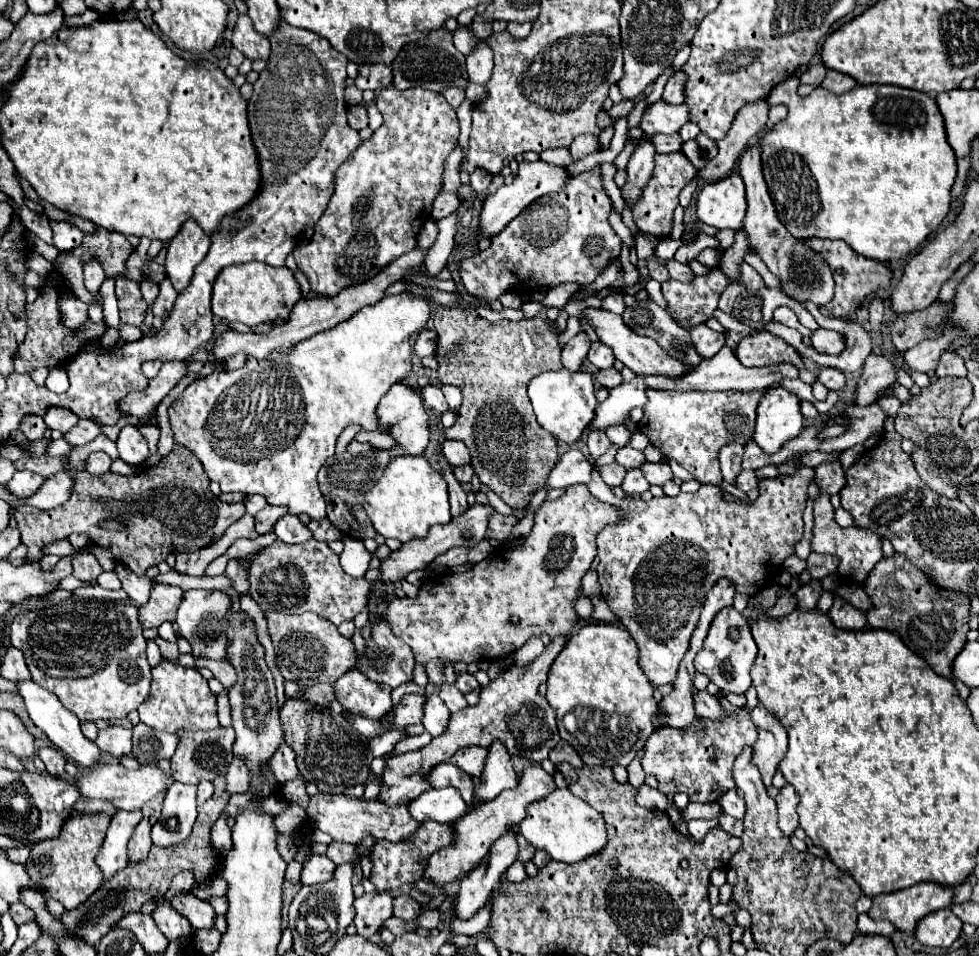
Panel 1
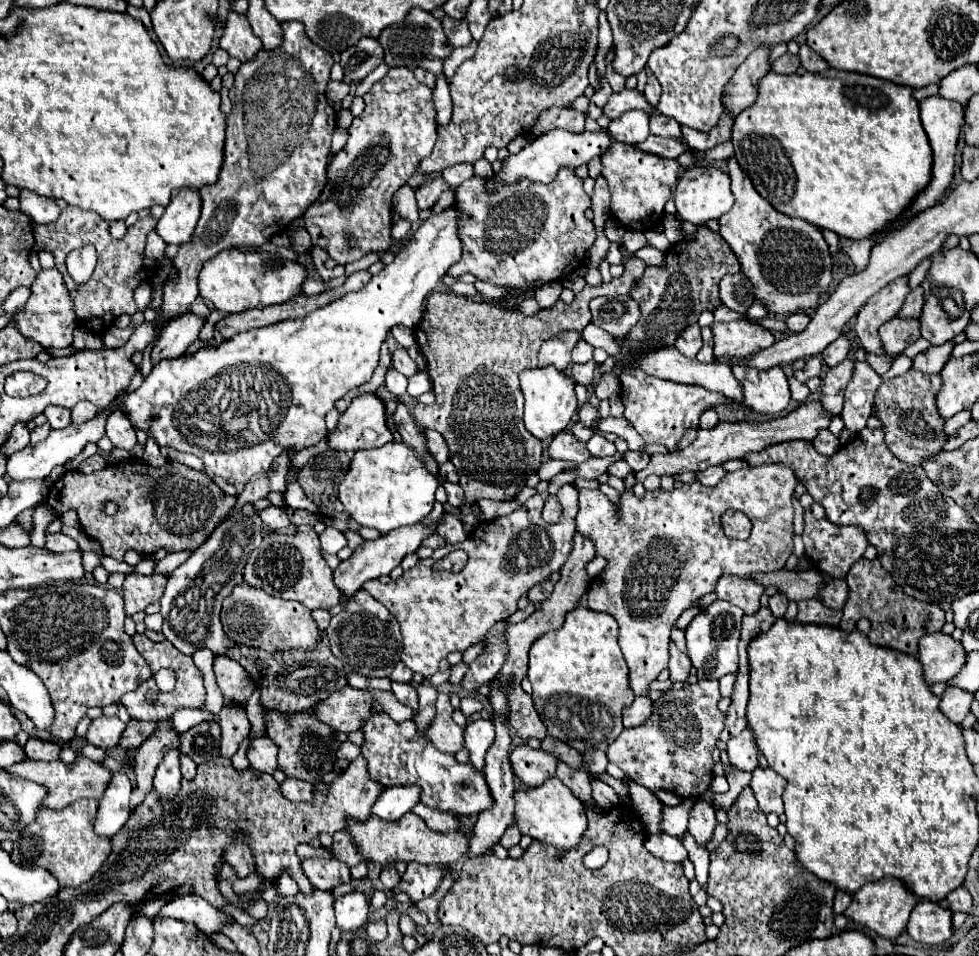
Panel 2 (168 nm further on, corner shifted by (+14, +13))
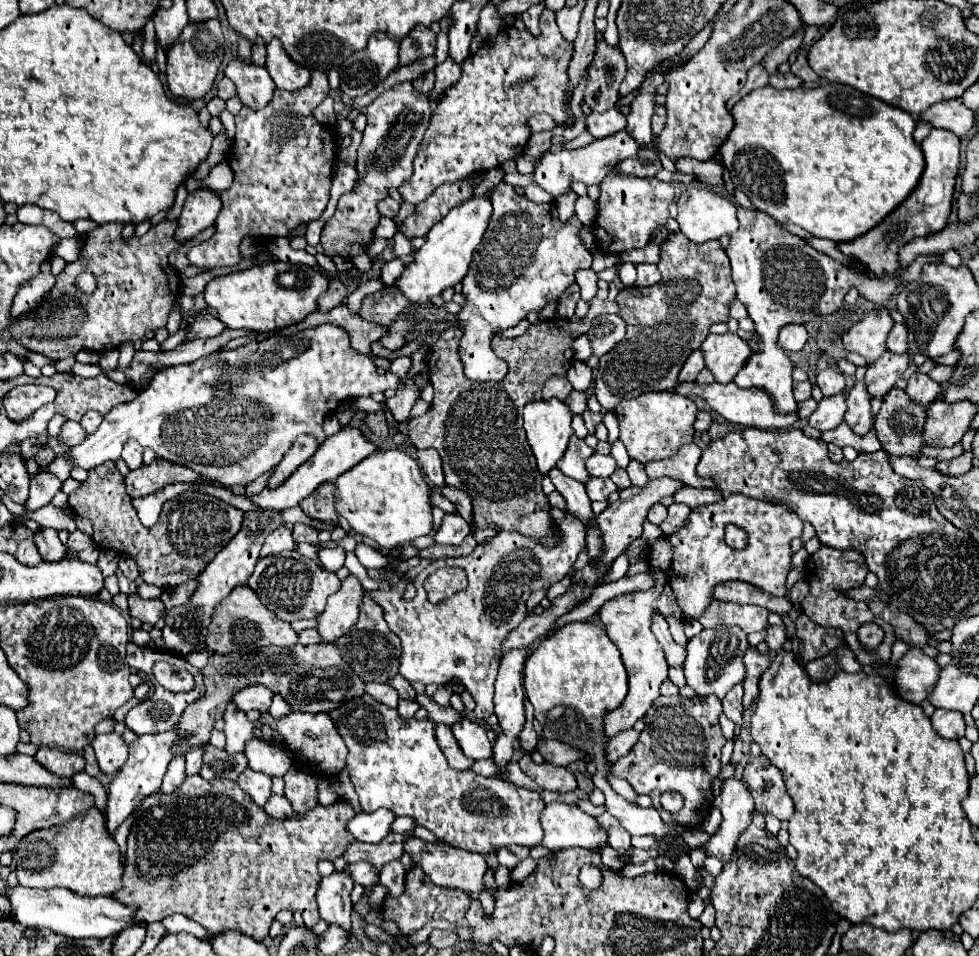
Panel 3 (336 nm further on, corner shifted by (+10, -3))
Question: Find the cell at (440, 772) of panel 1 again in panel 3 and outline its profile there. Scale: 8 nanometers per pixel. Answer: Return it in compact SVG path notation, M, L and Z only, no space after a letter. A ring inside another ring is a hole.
M358 696L342 704L330 712L332 720L338 724L338 732L342 734L350 754L346 758L352 782L356 784L356 794L360 800L362 810L374 812L378 808L390 808L398 816L410 816L416 820L418 826L428 828L434 836L442 838L446 844L464 848L470 852L478 852L486 858L488 867L495 872L496 852L502 846L520 844L520 846L538 846L542 842L542 828L540 828L540 814L544 810L544 802L536 792L518 788L510 782L504 782L496 776L484 778L474 774L472 770L454 770L448 766L442 750L436 744L434 736L434 722L430 720L404 720L394 708L386 708L386 704L374 700L372 696Z

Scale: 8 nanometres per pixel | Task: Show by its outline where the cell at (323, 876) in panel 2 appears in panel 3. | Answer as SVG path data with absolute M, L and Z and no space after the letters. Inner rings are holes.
M334 872L334 874L320 880L320 886L318 886L318 892L316 892L320 916L328 924L338 924L338 926L346 928L348 934L351 934L352 930L353 903L351 892L353 887L354 882L350 880L348 874Z

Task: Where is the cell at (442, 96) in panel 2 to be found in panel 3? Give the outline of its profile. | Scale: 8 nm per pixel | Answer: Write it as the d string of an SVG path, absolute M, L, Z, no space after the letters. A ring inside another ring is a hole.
M446 16L446 18L440 22L440 26L442 26L442 32L438 34L438 46L436 46L436 52L434 52L436 64L444 62L446 56L448 56L448 26L450 26L450 18Z

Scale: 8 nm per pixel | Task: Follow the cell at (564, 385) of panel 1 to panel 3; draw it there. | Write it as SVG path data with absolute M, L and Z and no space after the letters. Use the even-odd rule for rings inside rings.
M558 398L536 400L536 402L526 404L526 408L524 408L524 428L526 428L528 444L530 444L530 448L536 456L536 462L538 462L538 470L542 474L548 474L556 466L556 462L562 458L562 454L568 446L568 440L574 434L570 422L572 422L572 412L566 406L566 402L562 402Z

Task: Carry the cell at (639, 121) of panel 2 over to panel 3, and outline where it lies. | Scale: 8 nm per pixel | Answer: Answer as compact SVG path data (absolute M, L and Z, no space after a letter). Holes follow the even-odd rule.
M660 66L656 68L658 72L648 78L640 90L640 96L630 104L630 114L628 114L628 126L626 126L626 132L640 144L640 146L650 146L652 140L654 140L654 134L652 134L652 128L650 128L650 118L652 118L652 112L654 112L654 94L656 94L656 88L664 82L662 76L666 70L662 70Z

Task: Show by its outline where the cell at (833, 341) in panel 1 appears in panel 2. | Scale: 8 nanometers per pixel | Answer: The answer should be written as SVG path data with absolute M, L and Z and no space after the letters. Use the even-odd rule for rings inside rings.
M796 312L786 318L786 328L790 332L802 332L808 326L808 322L810 322L810 316L806 316L804 312Z

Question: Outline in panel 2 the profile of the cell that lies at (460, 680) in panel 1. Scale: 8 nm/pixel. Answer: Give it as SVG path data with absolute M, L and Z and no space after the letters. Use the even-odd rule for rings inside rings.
M502 620L502 624L496 624L494 628L490 628L490 634L486 636L486 646L484 652L476 658L476 662L470 664L468 674L462 680L462 688L466 688L468 692L478 690L478 686L488 684L502 668L502 664L506 662L506 620Z

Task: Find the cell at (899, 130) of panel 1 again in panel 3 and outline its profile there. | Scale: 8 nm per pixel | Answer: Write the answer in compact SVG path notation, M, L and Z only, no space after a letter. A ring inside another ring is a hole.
M832 82L816 86L816 88L800 86L794 90L776 90L772 86L762 86L754 92L750 92L748 96L744 96L732 108L732 114L734 114L734 128L720 148L722 162L730 170L730 180L750 198L750 202L758 210L770 214L774 220L778 220L782 224L788 224L788 222L796 224L796 226L812 232L816 238L828 238L832 242L850 242L850 240L864 236L866 232L870 232L870 228L878 226L890 212L894 212L894 208L898 208L898 204L902 204L902 200L906 200L910 196L910 192L914 192L918 178L922 178L924 156L922 156L920 144L912 136L912 132L916 128L916 120L908 112L904 112L896 106L890 106L874 96L866 96L866 94L854 90L852 86L842 86L842 84L832 84Z

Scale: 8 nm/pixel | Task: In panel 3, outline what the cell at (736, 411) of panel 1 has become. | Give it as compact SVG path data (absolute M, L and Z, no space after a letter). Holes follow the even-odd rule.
M646 392L634 400L622 400L614 410L620 424L620 440L630 458L642 464L672 458L684 444L690 444L694 440L696 412L694 400L678 396L676 392Z

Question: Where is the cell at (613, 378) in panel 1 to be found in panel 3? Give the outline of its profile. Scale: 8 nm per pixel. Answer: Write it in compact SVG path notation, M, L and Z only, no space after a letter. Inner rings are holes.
M574 390L574 392L570 392L570 396L568 396L564 402L570 406L572 414L582 414L582 412L586 410L588 392L578 392L578 390Z

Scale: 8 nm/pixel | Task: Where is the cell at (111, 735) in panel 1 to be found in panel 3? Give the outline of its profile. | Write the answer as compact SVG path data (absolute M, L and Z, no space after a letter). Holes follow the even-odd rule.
M110 732L110 734L100 734L92 742L100 770L104 774L116 774L122 764L128 760L128 744L124 742L122 736Z

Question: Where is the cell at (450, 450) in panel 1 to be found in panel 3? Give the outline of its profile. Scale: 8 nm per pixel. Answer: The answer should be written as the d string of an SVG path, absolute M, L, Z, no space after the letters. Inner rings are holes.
M434 448L430 450L418 450L418 462L422 466L422 472L430 480L432 486L442 488L444 486L444 472L442 472L442 460Z

